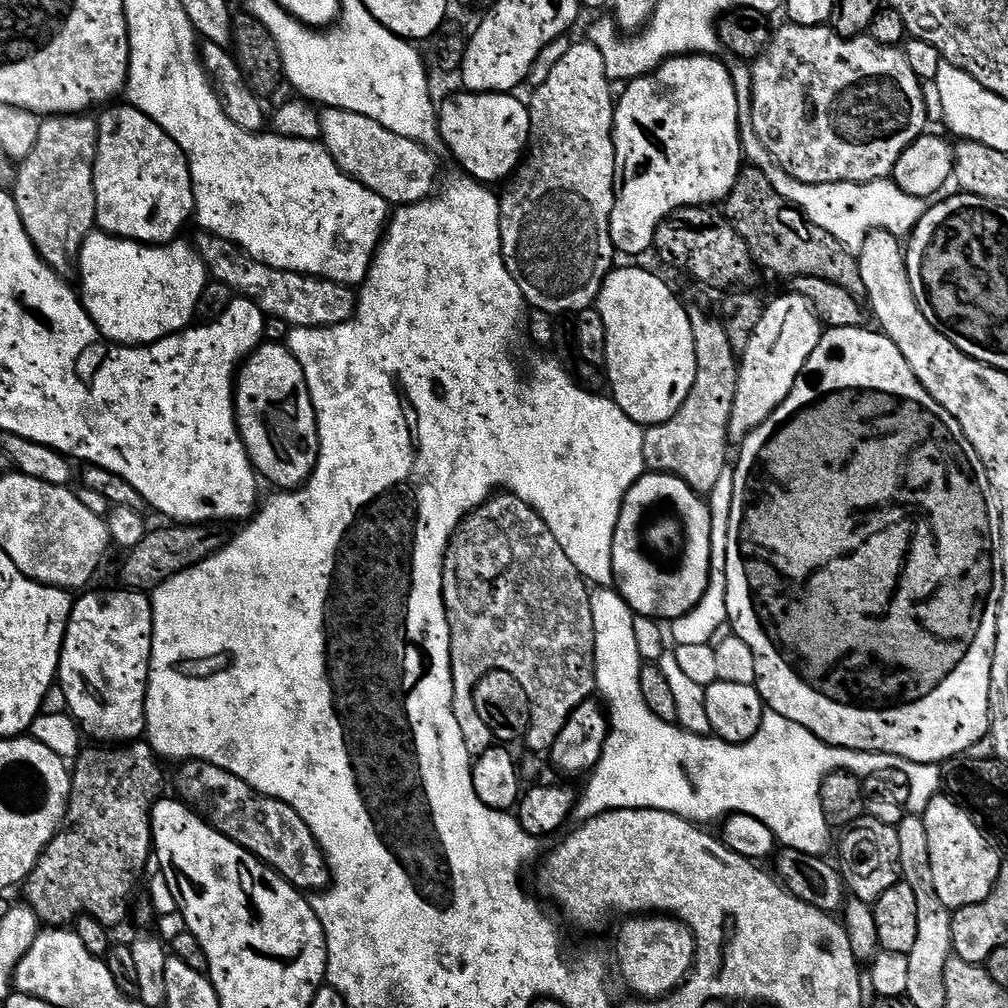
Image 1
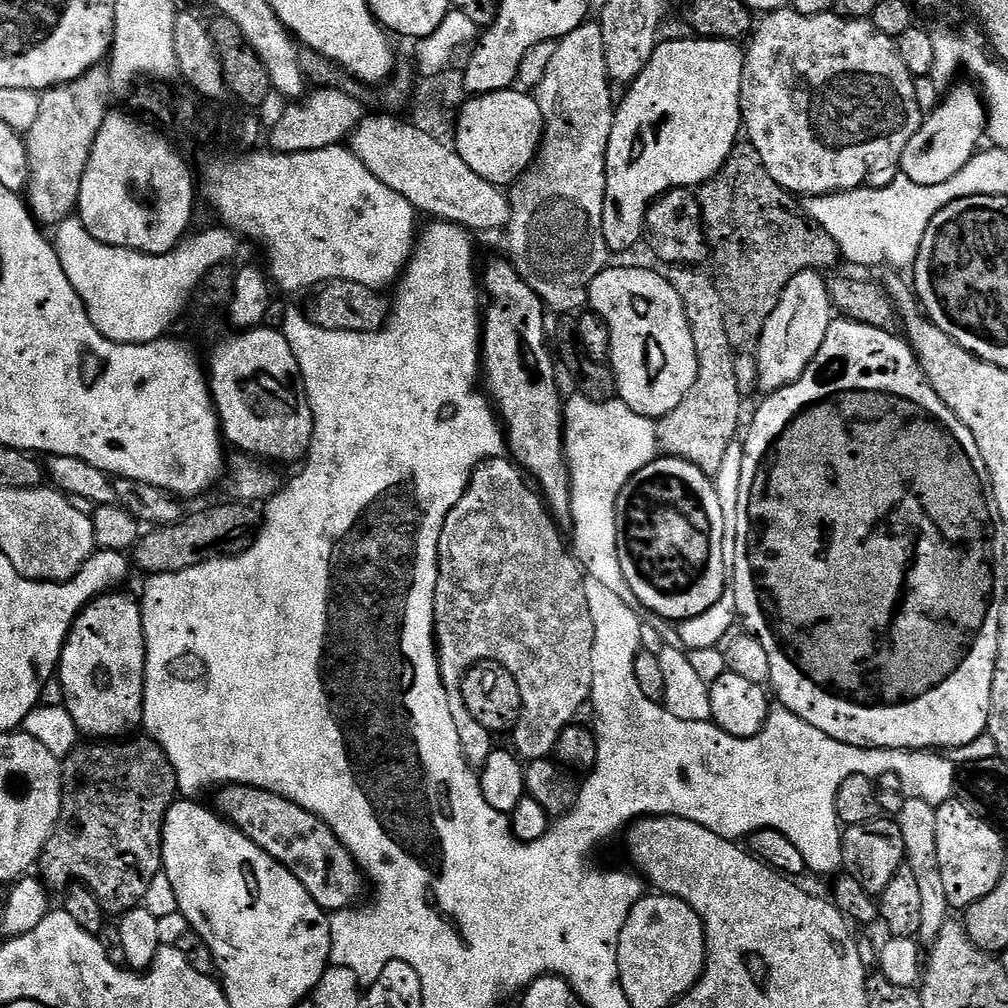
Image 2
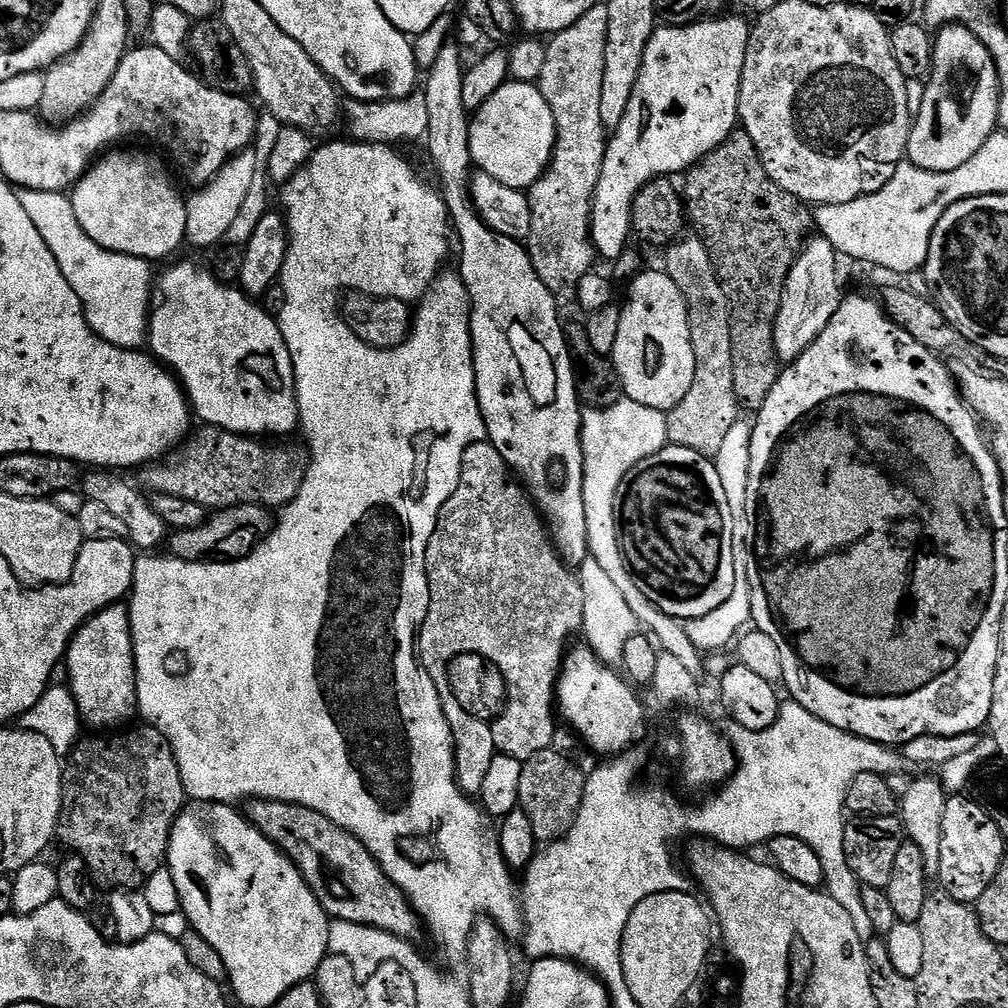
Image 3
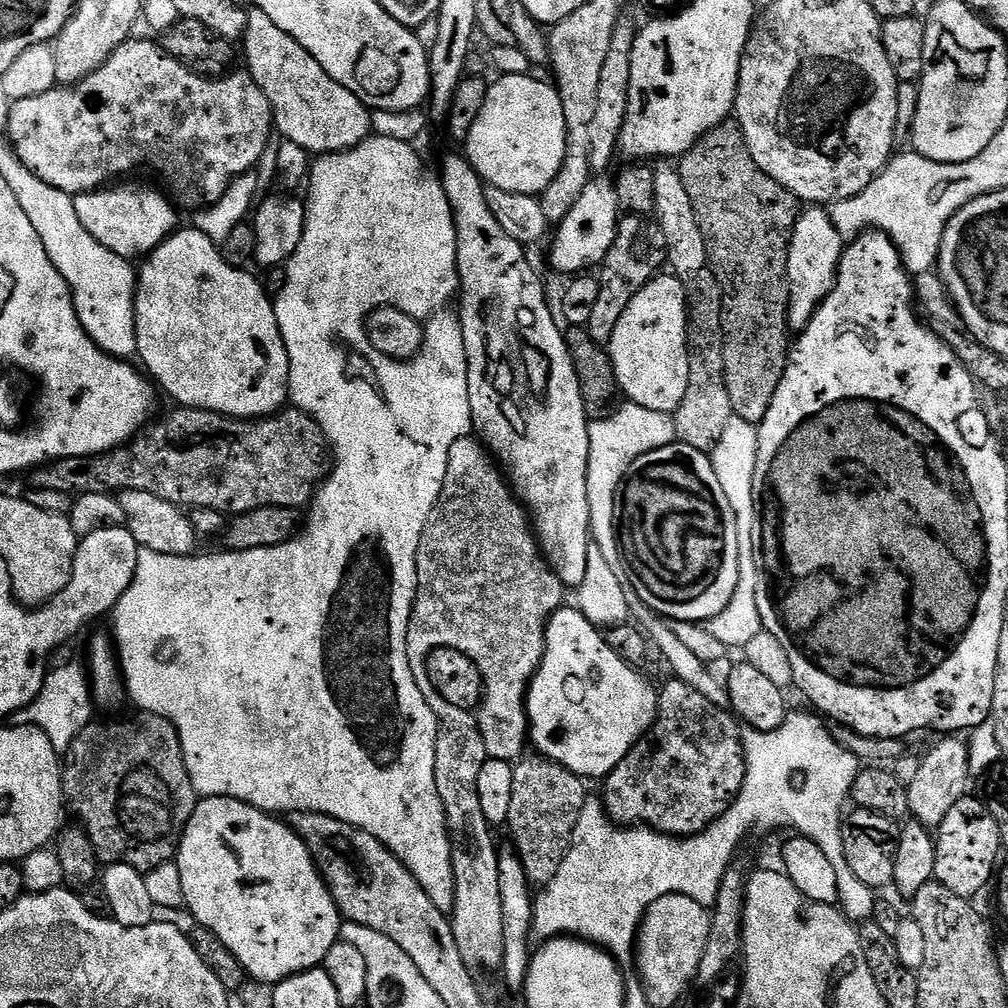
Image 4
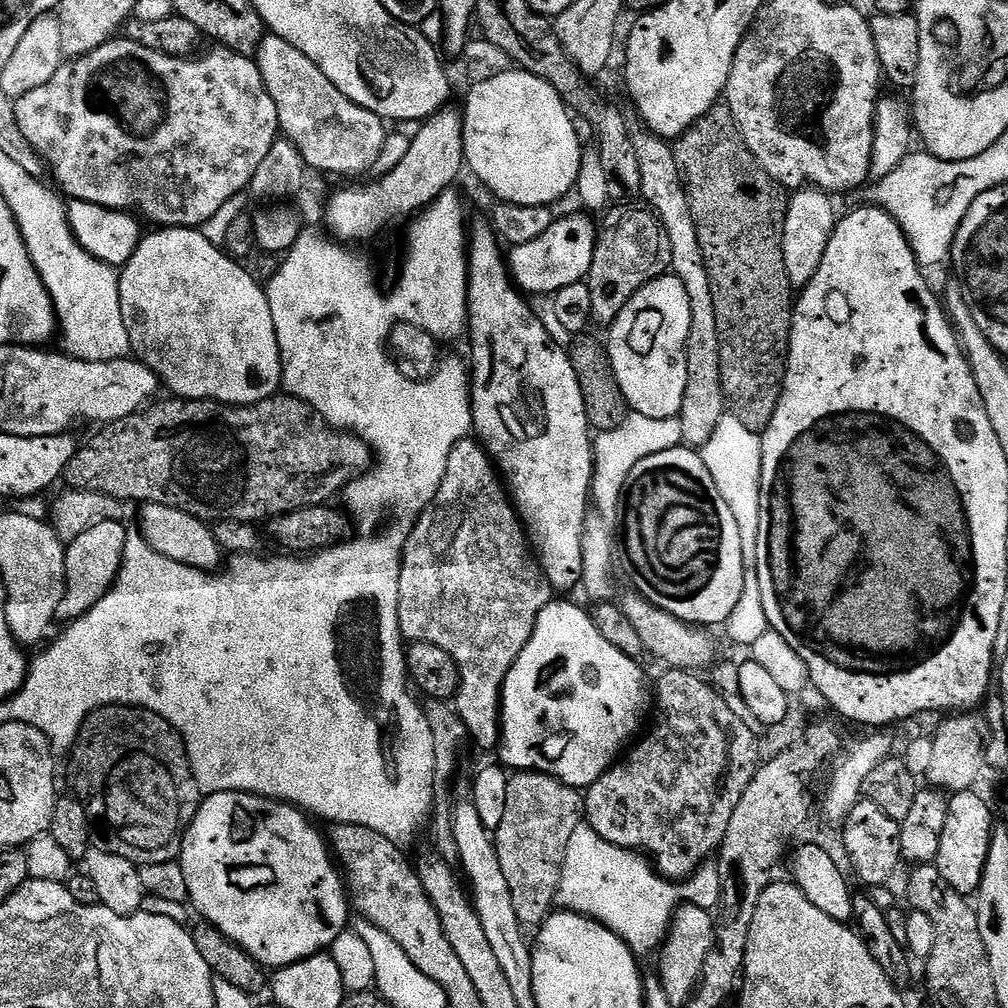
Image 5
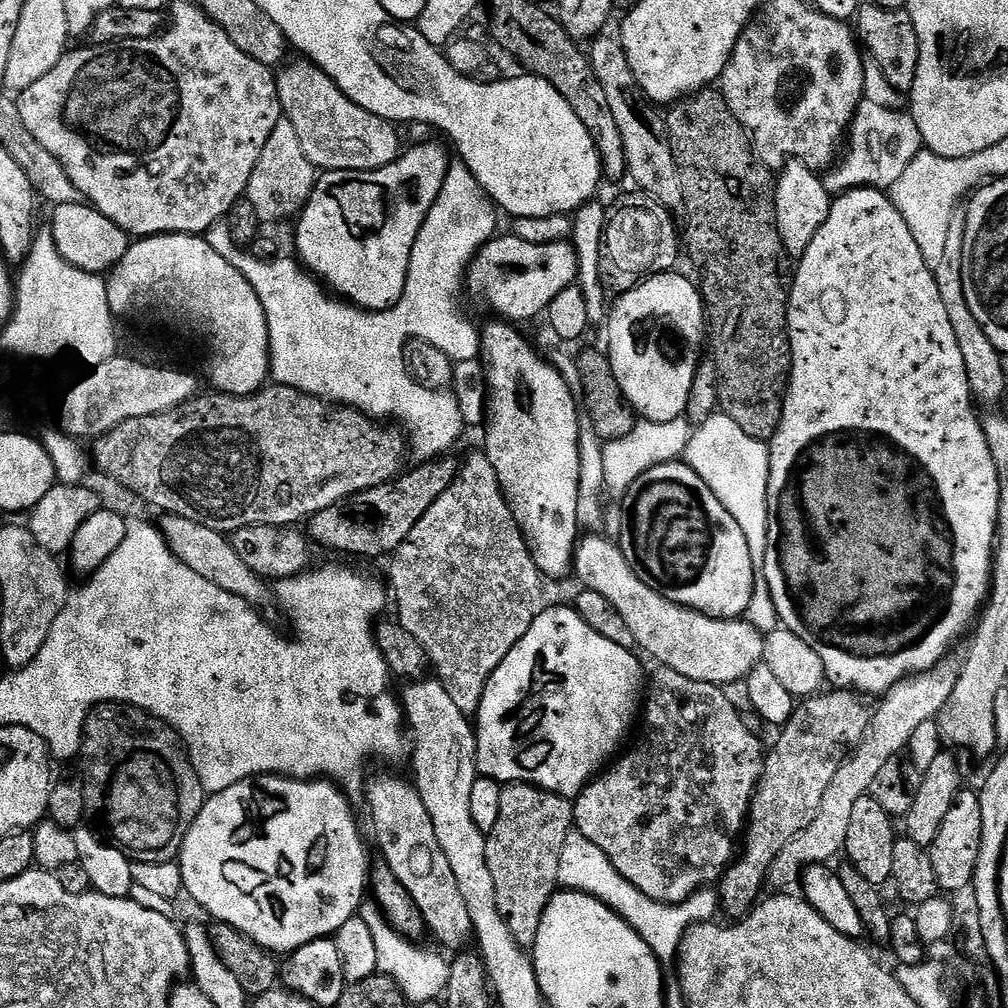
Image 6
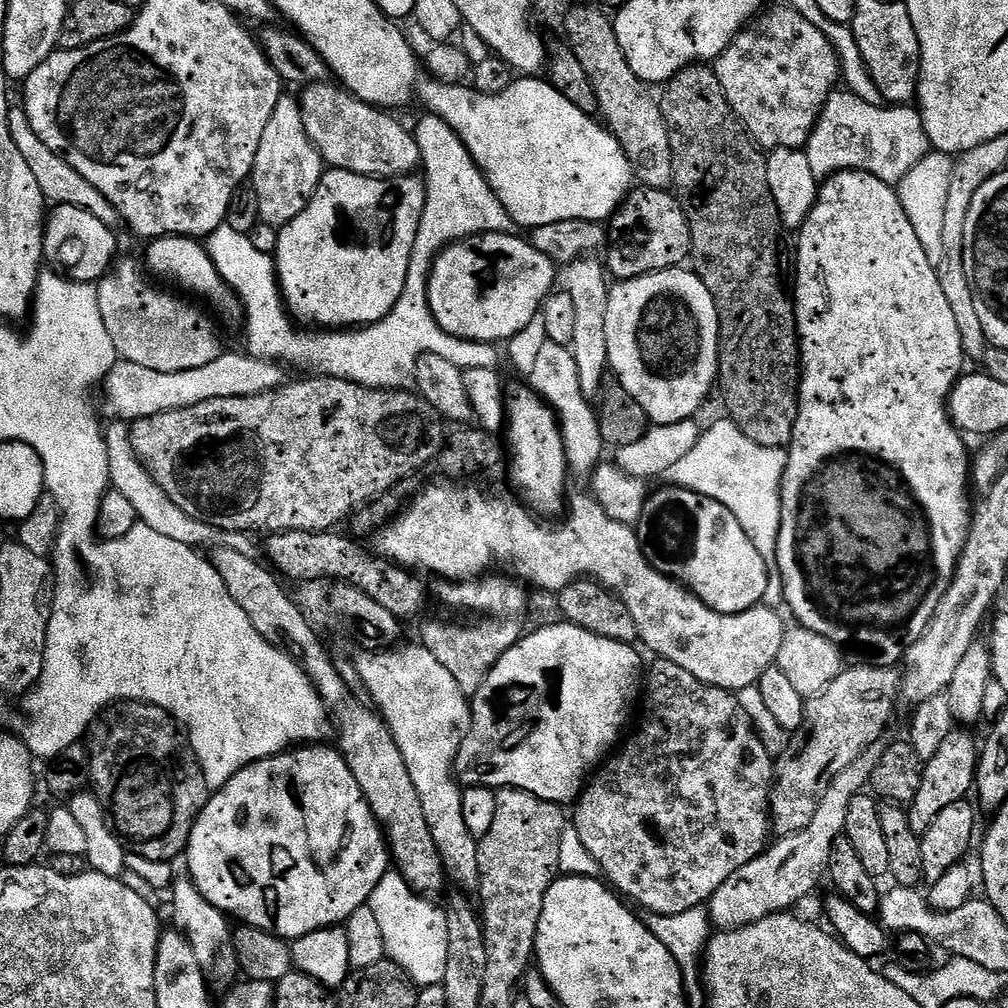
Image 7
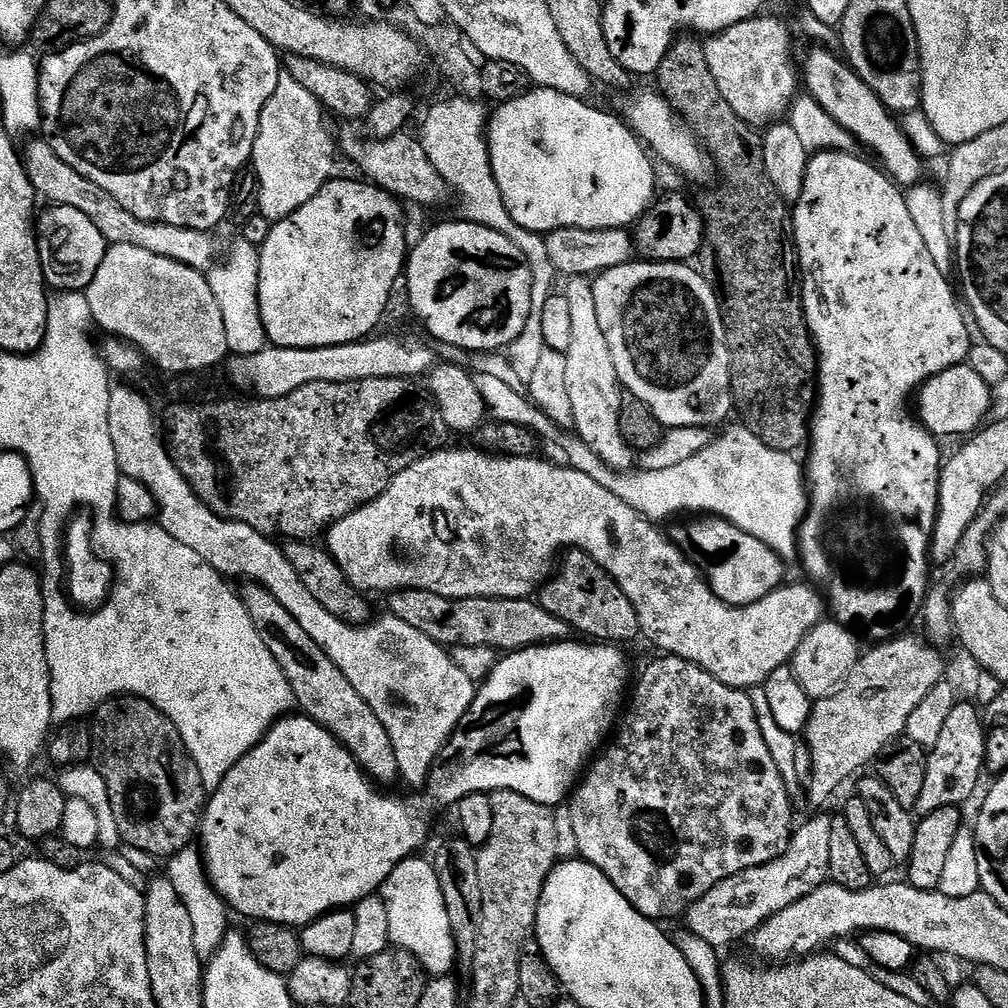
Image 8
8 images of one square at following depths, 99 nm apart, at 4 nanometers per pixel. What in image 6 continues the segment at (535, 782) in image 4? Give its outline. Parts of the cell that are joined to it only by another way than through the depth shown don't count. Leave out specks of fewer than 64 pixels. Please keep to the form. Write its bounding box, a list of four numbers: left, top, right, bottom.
[486,784,574,950]

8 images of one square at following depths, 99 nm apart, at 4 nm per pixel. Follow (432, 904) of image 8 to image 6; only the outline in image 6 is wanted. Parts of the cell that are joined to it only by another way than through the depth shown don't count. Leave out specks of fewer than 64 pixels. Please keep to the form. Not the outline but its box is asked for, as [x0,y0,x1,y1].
[359,906,450,1006]

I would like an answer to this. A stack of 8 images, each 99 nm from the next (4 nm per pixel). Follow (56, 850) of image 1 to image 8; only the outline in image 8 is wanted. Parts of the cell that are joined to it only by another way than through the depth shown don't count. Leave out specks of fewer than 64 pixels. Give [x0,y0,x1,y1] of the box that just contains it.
[90,695,206,858]

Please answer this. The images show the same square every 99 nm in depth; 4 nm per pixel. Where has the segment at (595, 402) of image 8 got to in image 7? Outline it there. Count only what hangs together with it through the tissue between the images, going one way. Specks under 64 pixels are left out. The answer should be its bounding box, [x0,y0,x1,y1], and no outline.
[562,255,609,398]

